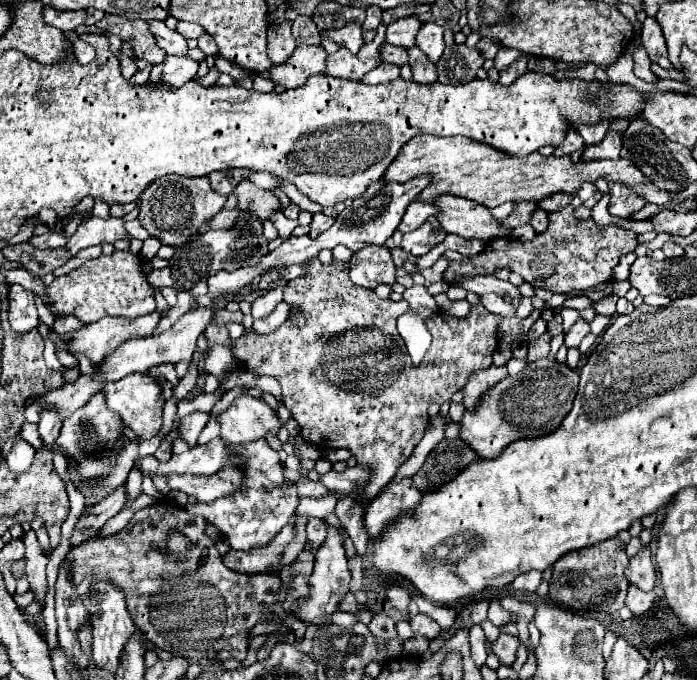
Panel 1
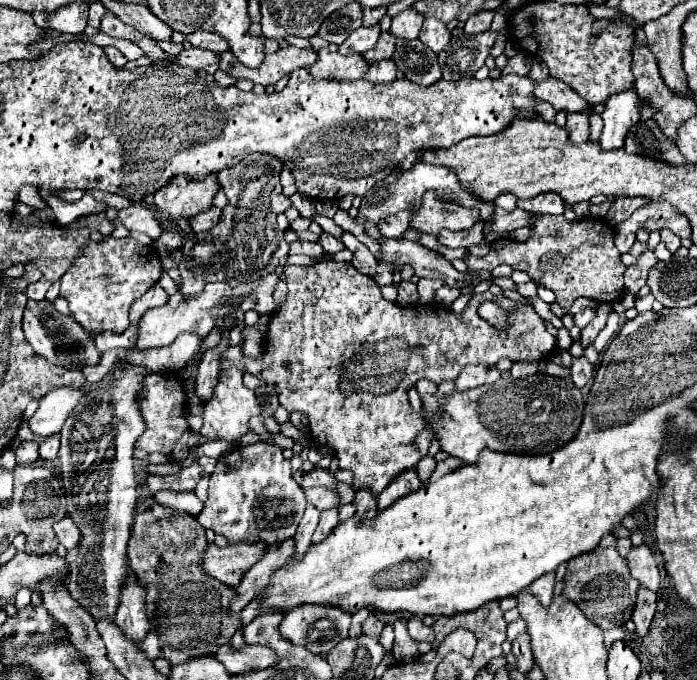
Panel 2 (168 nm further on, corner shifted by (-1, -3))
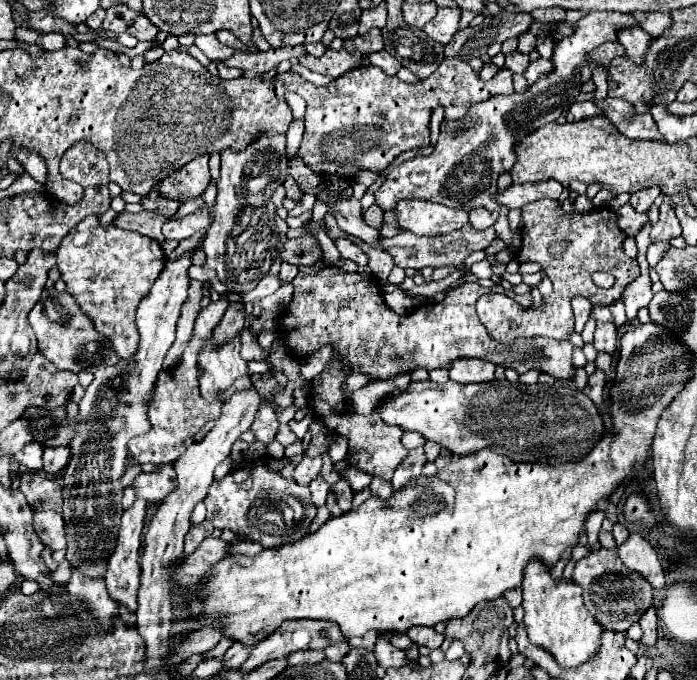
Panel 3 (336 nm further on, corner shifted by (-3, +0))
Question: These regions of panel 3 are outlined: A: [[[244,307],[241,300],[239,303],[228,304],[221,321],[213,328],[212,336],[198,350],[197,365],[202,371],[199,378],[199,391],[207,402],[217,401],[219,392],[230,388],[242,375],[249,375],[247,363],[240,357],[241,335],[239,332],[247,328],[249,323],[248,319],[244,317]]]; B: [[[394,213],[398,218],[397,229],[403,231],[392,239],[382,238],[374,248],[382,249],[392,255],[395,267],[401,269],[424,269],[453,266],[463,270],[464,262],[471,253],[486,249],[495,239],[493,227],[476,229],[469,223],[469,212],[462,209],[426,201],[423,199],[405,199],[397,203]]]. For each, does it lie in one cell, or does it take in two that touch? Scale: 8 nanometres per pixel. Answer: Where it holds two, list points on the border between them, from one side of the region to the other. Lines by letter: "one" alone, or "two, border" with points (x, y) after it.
A: two, border (212, 334), (218, 341), (227, 339), (236, 333), (238, 334)
B: two, border (468, 222), (448, 234), (426, 236), (409, 231), (403, 232)

